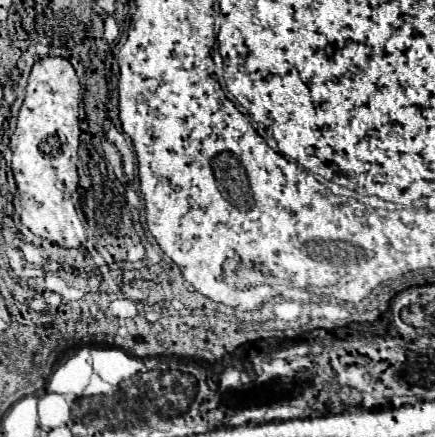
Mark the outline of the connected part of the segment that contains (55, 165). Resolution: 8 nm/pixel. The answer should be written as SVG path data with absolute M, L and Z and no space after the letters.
M41 58L33 64L25 102L19 110L17 130L9 140L9 148L13 152L11 156L11 170L17 182L19 198L21 198L21 222L41 238L47 238L51 242L57 242L65 248L79 248L85 244L85 228L77 216L77 210L71 202L71 194L78 189L79 176L77 176L77 148L80 145L80 120L79 107L82 101L82 86L71 66L65 58Z

